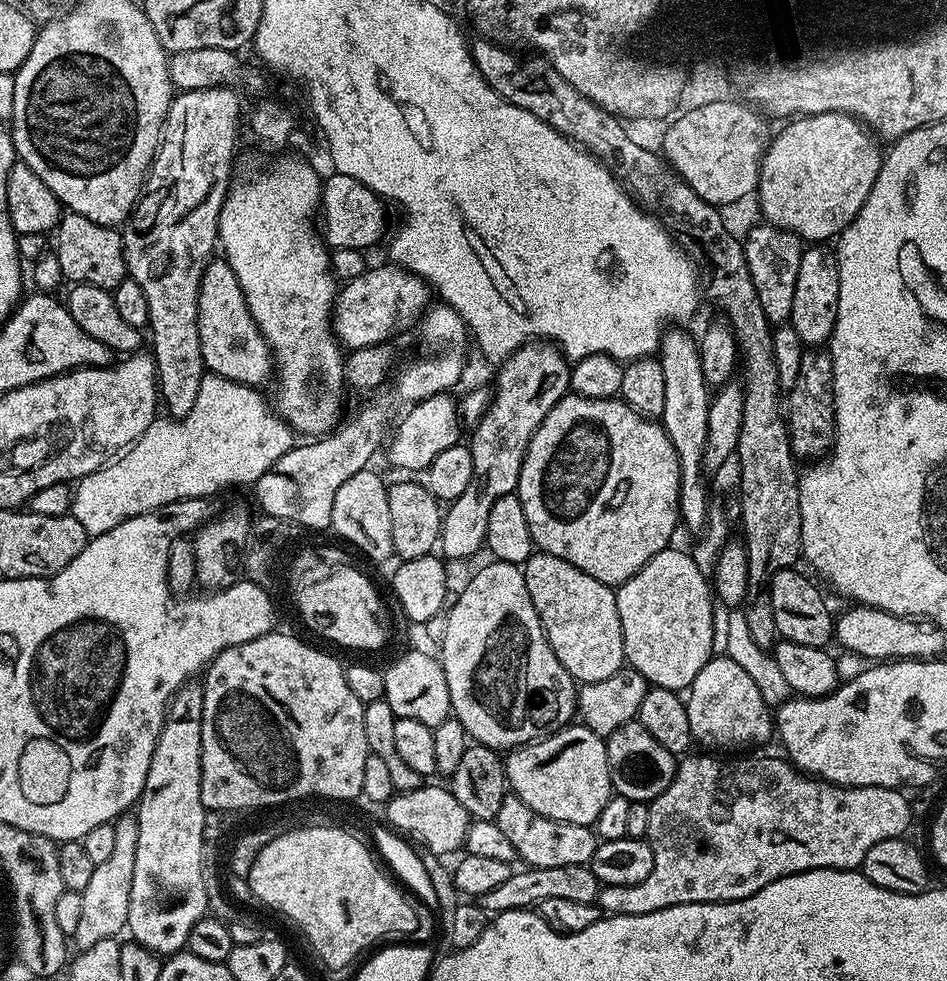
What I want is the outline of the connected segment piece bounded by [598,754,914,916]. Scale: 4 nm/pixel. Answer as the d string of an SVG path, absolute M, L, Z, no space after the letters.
M700 754L704 756L688 756L685 755L683 759L676 765L676 777L670 782L670 786L666 786L666 790L662 790L662 794L658 794L648 804L650 810L650 826L648 827L648 835L646 837L648 844L654 850L654 870L650 870L650 878L646 878L646 882L638 882L638 886L622 886L621 888L610 888L607 886L601 887L598 897L598 904L605 913L614 916L641 916L642 914L650 914L658 910L666 910L670 906L678 906L679 904L727 904L729 900L741 900L750 894L754 894L758 890L762 890L762 886L766 886L770 882L774 882L783 876L790 874L798 874L799 872L809 872L815 868L842 868L845 870L856 870L863 865L866 854L870 851L870 846L878 846L878 842L886 842L887 840L894 840L905 835L904 832L908 828L908 823L913 823L914 817L911 812L909 804L909 797L903 796L903 791L894 788L842 788L838 784L829 784L827 780L818 780L815 776L809 776L800 771L799 768L793 766L787 759L775 760L774 757L768 756L765 760L740 760L744 758L721 758L716 754Z

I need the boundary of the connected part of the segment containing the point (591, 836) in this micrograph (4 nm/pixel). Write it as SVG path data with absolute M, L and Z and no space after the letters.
M505 795L502 806L495 819L498 830L506 834L512 843L517 857L529 868L545 868L546 866L574 866L575 864L591 865L598 837L587 824L574 822L558 822L554 818L546 818L538 814L538 810L530 810L522 798Z

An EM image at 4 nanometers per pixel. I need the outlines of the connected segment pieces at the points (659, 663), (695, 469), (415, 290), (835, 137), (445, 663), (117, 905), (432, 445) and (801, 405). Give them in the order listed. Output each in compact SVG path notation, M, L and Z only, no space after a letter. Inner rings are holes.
M676 546L664 548L658 554L654 554L654 558L650 558L650 562L646 562L646 566L642 566L642 570L638 570L638 574L634 574L634 578L630 578L625 584L619 585L615 589L615 594L618 602L618 618L622 622L625 661L638 674L642 674L649 685L657 688L668 688L671 692L680 692L691 688L694 678L698 678L698 670L702 670L702 666L706 666L706 662L713 657L711 638L714 636L714 588L709 577L703 574L701 570L698 570L698 566L694 564L694 558L691 554L687 551L679 552Z
M668 330L660 337L658 353L662 366L662 378L666 382L666 406L661 410L659 419L662 421L666 434L678 454L680 463L680 520L693 534L699 533L707 522L707 508L710 499L706 473L704 471L704 451L706 450L706 426L708 425L708 405L710 403L710 389L704 383L702 362L700 361L700 345L695 335L688 332Z
M369 267L361 276L347 281L339 289L332 313L336 339L345 349L369 348L391 341L423 317L429 307L430 286L420 276L405 268Z
M844 112L801 116L785 124L788 125L777 136L775 133L771 137L764 160L760 163L758 197L760 196L760 208L764 211L763 219L776 228L793 232L801 241L828 242L831 236L832 239L839 237L858 214L858 210L862 210L880 173L881 145L873 139L865 125Z
M493 559L491 563L469 578L456 605L447 609L446 630L438 644L438 659L446 674L454 719L462 722L475 743L497 750L511 750L540 739L542 733L553 726L573 723L577 715L578 684L566 666L558 662L550 642L544 636L544 627L534 610L534 602L530 602L530 590L526 590L521 565L507 564L498 559Z
M125 814L114 823L114 851L106 862L96 865L86 890L82 892L82 918L74 937L76 948L83 950L94 942L111 940L125 931L130 910L130 882L134 882L134 850L138 850L138 822L135 815Z
M441 394L431 396L425 400L419 400L417 404L411 405L404 416L404 421L400 425L395 425L390 436L388 448L388 460L396 468L401 468L401 473L417 474L423 473L442 454L442 450L450 450L450 446L461 443L460 409L455 399L451 400L451 395ZM397 427L397 428L396 428ZM396 432L396 433L395 433ZM392 440L392 445L391 444Z
M804 350L800 356L800 369L792 389L786 392L786 419L788 437L792 439L792 454L797 458L820 458L832 447L836 439L836 407L834 406L834 366L832 357L824 350Z

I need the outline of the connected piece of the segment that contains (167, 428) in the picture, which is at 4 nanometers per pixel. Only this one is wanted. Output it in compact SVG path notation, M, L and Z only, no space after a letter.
M205 374L190 414L179 421L180 428L172 428L173 421L168 418L153 420L148 430L123 454L78 481L74 488L71 515L82 522L89 537L101 536L125 520L153 512L170 502L186 498L212 498L223 484L251 485L259 476L266 474L264 464L274 466L272 456L282 458L280 448L286 450L286 446L294 446L293 429L275 411L264 412L264 400L256 392L259 391L255 387Z

